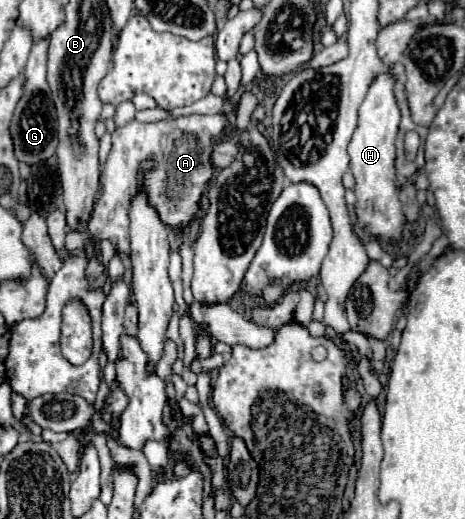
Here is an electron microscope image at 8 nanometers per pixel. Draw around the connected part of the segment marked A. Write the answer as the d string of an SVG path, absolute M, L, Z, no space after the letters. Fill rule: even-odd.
M192 114L182 118L170 118L162 122L142 124L130 122L112 132L112 148L102 164L100 172L100 200L94 208L94 216L88 222L88 232L94 238L110 240L114 250L120 256L130 254L130 204L138 194L138 188L146 188L146 196L158 216L162 216L162 224L172 230L184 230L196 218L200 208L200 198L206 192L208 182L214 174L212 164L212 148L224 136L228 128L228 118L224 114L204 116ZM142 160L154 160L154 168L142 176Z

